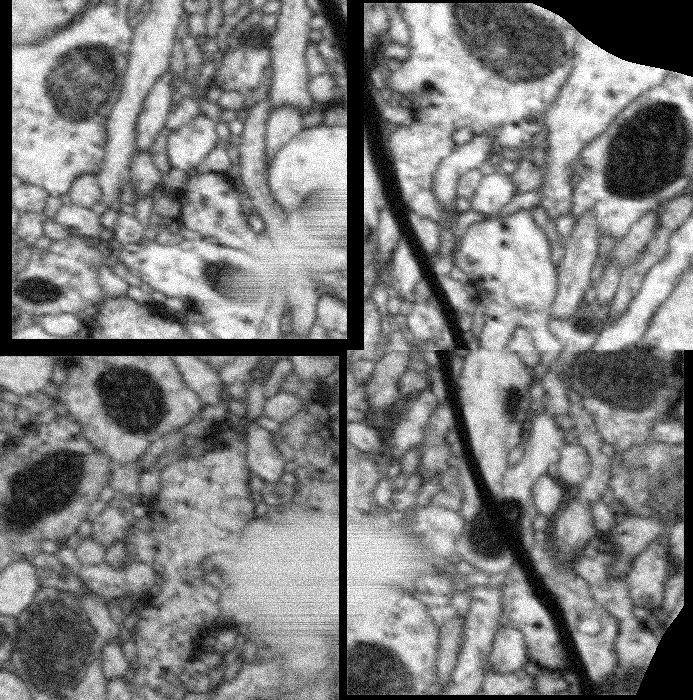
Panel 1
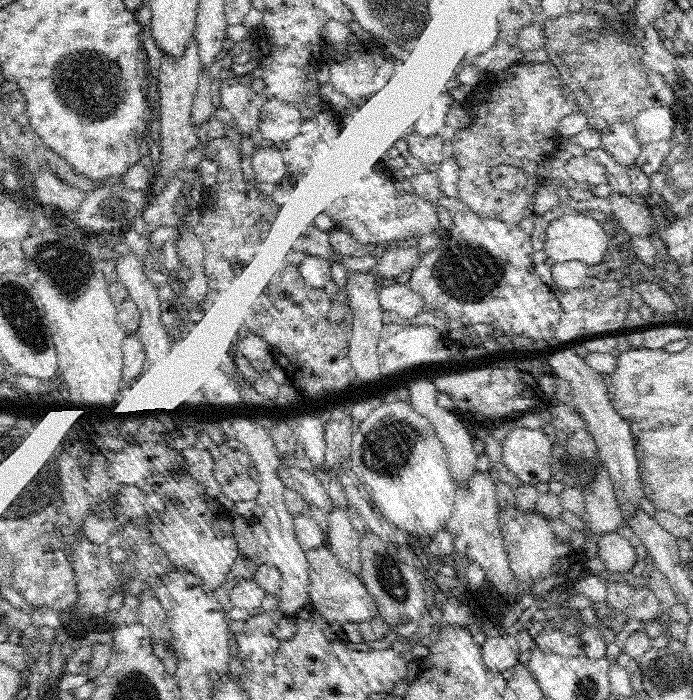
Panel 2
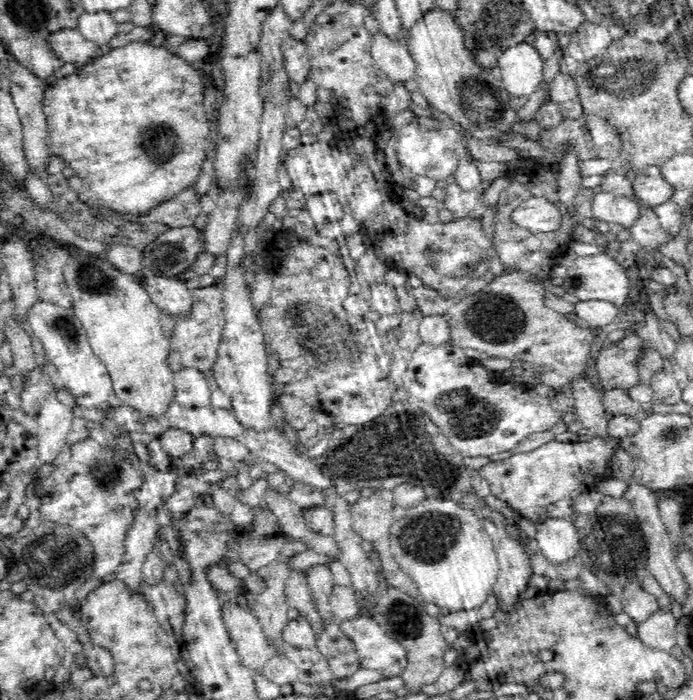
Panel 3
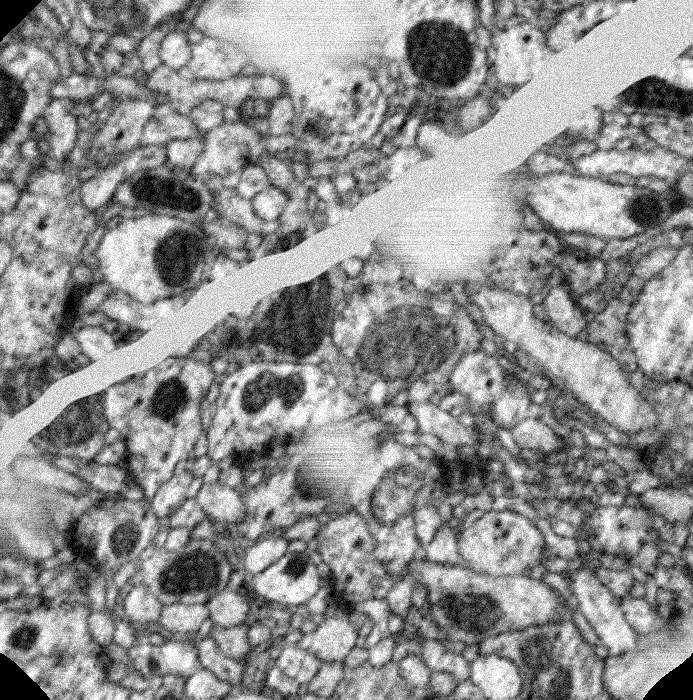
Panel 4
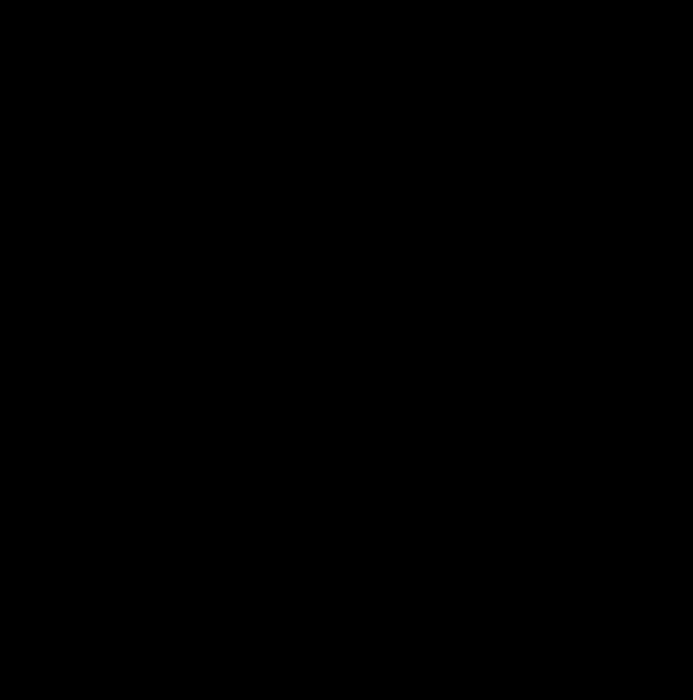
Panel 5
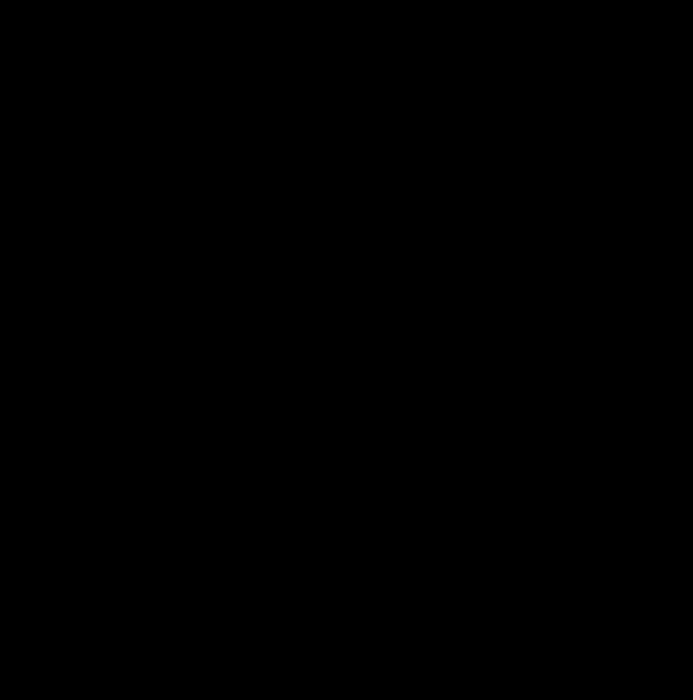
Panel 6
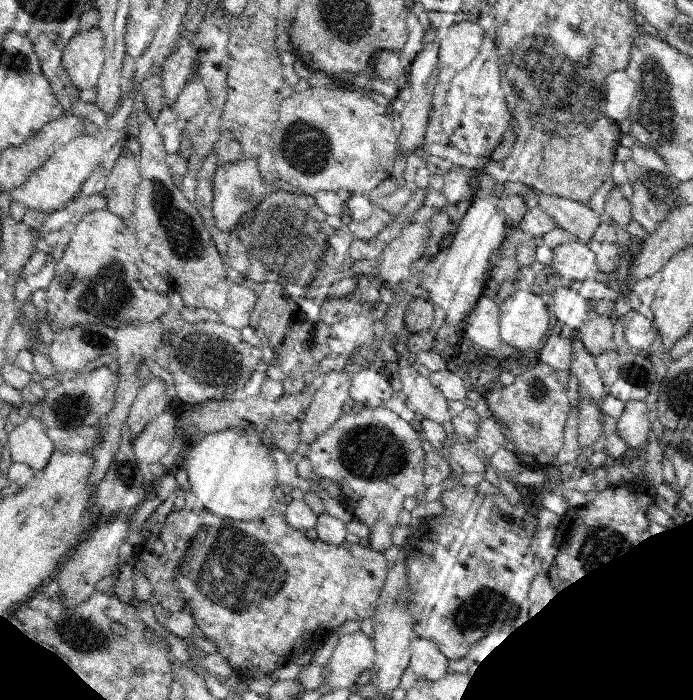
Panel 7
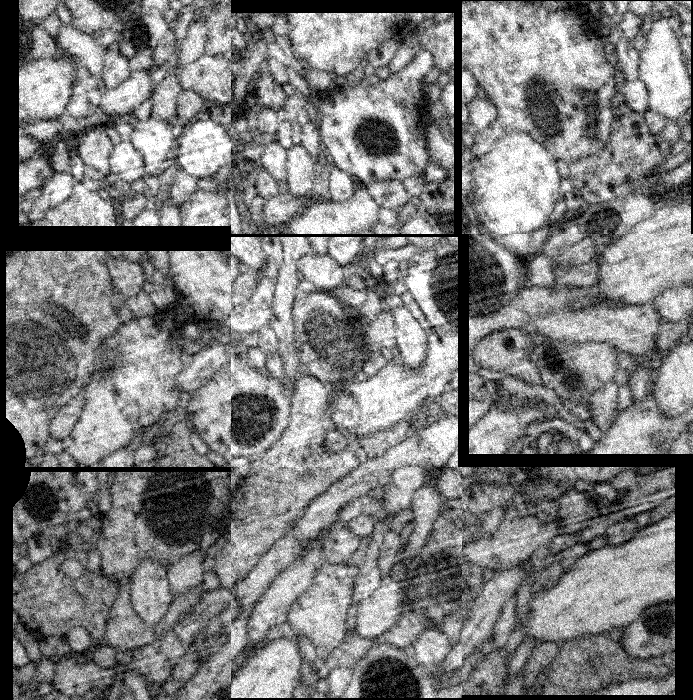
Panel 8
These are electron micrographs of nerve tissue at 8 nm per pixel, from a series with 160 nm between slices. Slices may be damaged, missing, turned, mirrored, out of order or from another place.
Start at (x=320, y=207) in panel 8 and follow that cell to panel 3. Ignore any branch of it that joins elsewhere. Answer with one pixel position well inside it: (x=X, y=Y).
(x=514, y=563)

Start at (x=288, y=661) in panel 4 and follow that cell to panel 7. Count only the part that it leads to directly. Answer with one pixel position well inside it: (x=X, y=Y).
(x=680, y=227)

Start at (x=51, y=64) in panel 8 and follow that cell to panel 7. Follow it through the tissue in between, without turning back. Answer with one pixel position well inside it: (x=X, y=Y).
(x=687, y=277)

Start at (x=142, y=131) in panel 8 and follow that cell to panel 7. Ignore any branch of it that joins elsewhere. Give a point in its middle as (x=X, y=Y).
(x=572, y=311)

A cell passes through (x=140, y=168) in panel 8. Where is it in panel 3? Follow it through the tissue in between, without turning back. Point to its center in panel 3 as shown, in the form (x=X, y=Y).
(x=610, y=207)

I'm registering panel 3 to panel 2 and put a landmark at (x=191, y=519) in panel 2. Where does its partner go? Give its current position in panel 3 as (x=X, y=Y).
(x=218, y=588)

